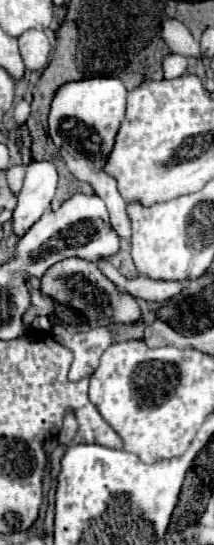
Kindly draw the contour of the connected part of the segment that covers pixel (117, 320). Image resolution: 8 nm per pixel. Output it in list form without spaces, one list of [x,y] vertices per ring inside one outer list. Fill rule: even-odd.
[[[66,258],[56,262],[46,270],[46,274],[40,278],[40,292],[44,296],[50,296],[52,300],[74,308],[80,312],[88,324],[92,326],[114,326],[114,324],[134,324],[142,320],[140,306],[134,296],[120,292],[104,274],[102,270],[88,260],[82,258]]]

